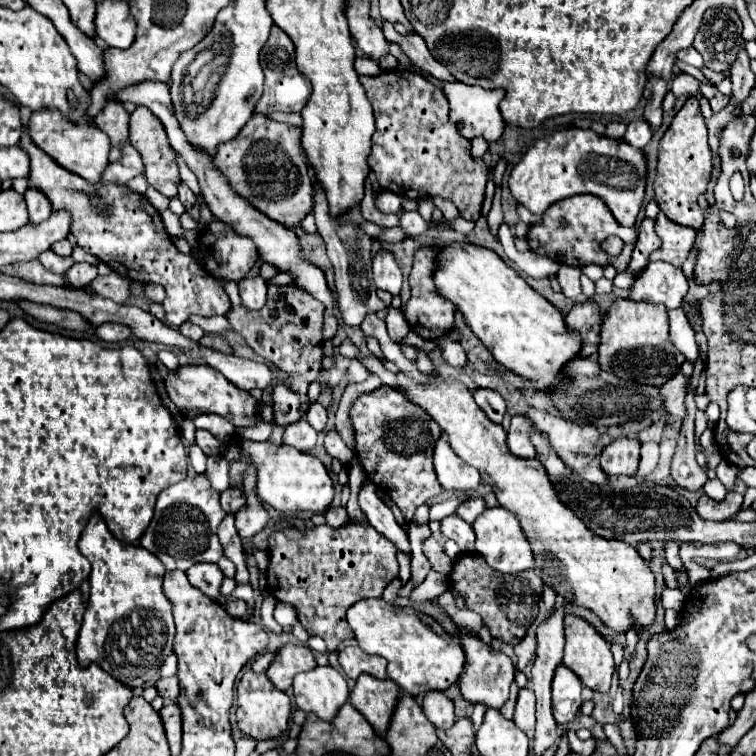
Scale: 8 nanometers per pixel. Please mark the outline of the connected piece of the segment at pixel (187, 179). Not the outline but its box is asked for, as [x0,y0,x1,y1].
[176,154,201,196]

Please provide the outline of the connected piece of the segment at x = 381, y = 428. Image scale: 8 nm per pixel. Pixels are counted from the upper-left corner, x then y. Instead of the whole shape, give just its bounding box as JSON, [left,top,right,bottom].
[349,386,443,520]

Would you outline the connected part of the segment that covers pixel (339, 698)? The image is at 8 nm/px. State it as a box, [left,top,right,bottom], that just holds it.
[293,666,349,722]

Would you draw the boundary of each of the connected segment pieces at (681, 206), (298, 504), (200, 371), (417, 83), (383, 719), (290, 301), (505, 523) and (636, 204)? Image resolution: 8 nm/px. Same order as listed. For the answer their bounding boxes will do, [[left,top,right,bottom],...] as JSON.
[[653,98,711,230],[229,440,335,512],[165,366,261,426],[359,68,489,222],[351,674,401,736],[227,284,325,426],[473,506,535,574],[509,128,647,226]]

